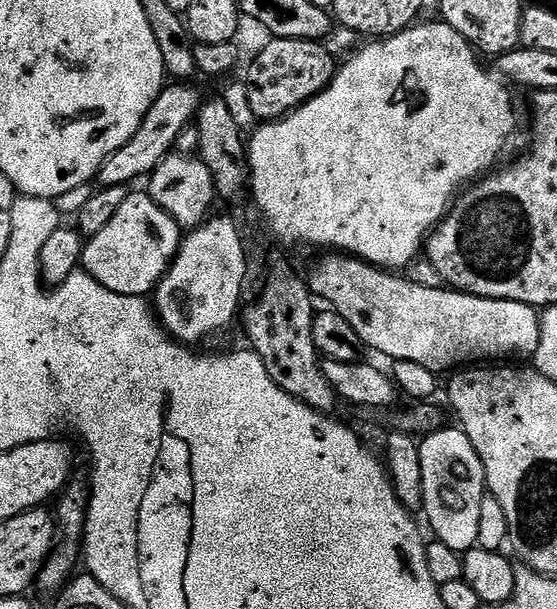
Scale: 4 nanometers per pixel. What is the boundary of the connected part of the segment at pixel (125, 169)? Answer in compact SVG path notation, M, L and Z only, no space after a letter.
M171 83L160 91L153 107L149 107L145 119L141 119L141 127L137 127L133 139L129 139L125 147L109 155L109 159L105 159L105 163L100 167L97 181L102 188L108 189L114 185L130 186L131 181L138 177L150 178L152 171L174 150L175 140L183 129L194 122L195 114L199 112L201 96L199 97L193 86L191 83Z

